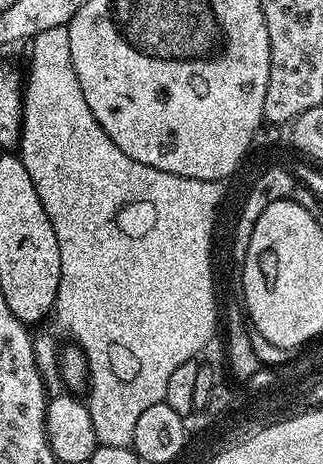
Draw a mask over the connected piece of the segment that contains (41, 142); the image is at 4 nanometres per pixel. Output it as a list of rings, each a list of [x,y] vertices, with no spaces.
[[[54,26],[54,30],[42,30],[30,42],[32,58],[26,68],[24,85],[24,129],[20,132],[18,155],[22,166],[26,166],[26,174],[30,174],[30,182],[34,182],[34,190],[38,190],[38,198],[42,202],[42,210],[46,210],[46,218],[50,218],[50,226],[54,226],[54,238],[58,238],[58,254],[60,255],[60,281],[54,317],[64,332],[69,332],[84,353],[86,365],[86,385],[88,396],[86,403],[90,410],[90,422],[94,422],[94,434],[97,445],[132,446],[134,426],[138,417],[146,409],[155,404],[164,403],[166,386],[170,382],[170,374],[182,366],[182,362],[190,362],[199,357],[199,352],[209,347],[207,336],[212,332],[212,296],[204,294],[204,224],[212,224],[212,194],[225,194],[221,181],[199,180],[186,178],[178,174],[166,174],[166,170],[154,170],[154,166],[146,166],[142,162],[134,162],[130,154],[122,154],[114,142],[98,126],[94,114],[90,114],[90,106],[86,106],[86,98],[82,98],[82,90],[78,86],[78,74],[74,74],[74,62],[70,62],[70,34],[65,26]]]

